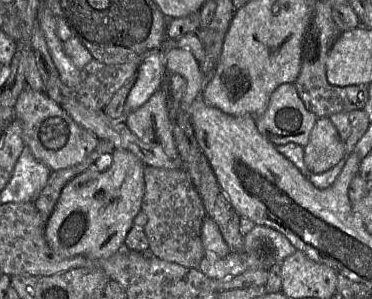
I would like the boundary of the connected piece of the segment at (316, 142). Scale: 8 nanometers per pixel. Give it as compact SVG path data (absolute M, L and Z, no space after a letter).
M317 118L309 142L304 147L304 163L311 173L323 173L334 167L345 156L345 148L339 133L329 118Z

